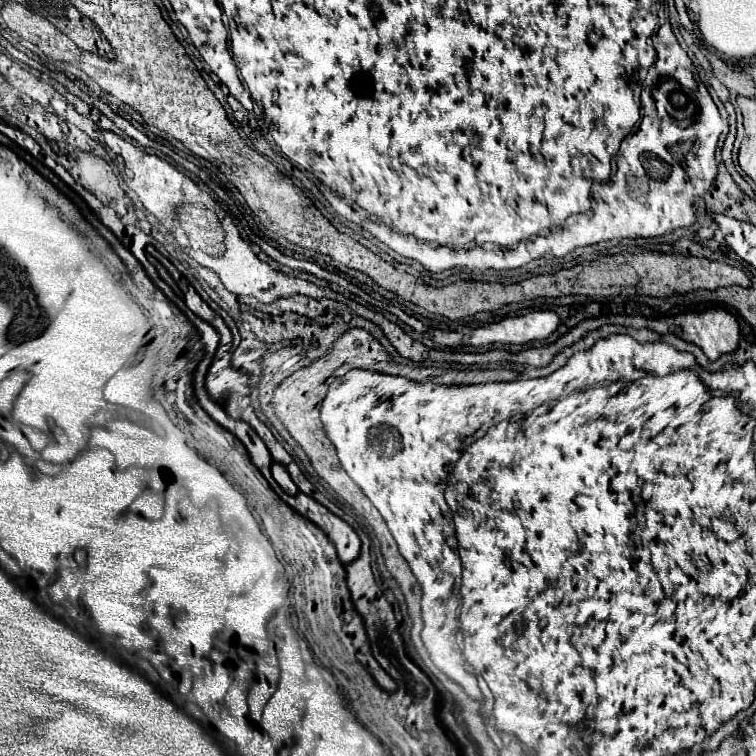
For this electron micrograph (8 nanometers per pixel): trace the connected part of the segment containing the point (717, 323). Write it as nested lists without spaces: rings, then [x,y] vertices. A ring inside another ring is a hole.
[[[722,307],[708,309],[704,313],[684,313],[684,315],[676,315],[676,317],[650,319],[650,329],[656,333],[676,333],[684,341],[698,345],[710,361],[716,361],[722,353],[734,351],[738,347],[738,339],[740,339],[740,329],[738,329],[736,317]]]

